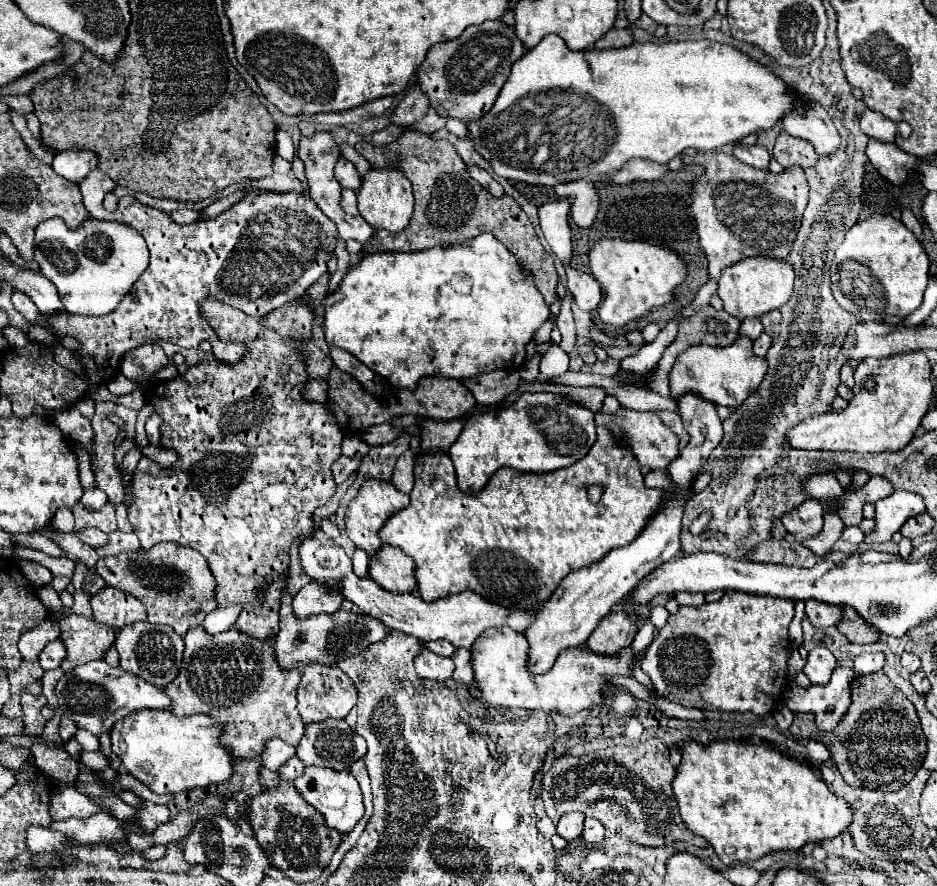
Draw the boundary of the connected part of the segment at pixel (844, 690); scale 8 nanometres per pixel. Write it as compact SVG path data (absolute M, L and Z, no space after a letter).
M836 667L826 685L810 685L804 689L790 683L784 691L784 703L794 713L814 713L816 725L824 731L832 731L848 711L852 679L854 671L850 667Z

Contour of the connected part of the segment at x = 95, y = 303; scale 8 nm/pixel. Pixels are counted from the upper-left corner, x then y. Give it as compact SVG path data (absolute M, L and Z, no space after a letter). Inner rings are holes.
M88 217L72 231L62 219L46 219L36 227L34 261L40 265L40 273L56 285L68 313L98 317L112 312L130 293L132 285L148 267L148 249L144 239L132 227L124 227L124 223ZM58 241L74 263L58 263Z

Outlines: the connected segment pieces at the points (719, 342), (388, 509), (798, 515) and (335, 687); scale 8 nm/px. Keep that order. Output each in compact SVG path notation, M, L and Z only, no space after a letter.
M712 305L700 307L700 309L696 311L694 317L682 317L682 319L678 319L678 335L676 335L674 343L664 351L662 359L658 361L656 373L654 373L656 377L652 379L650 389L656 391L656 393L660 393L660 395L664 395L664 397L670 397L670 391L668 391L668 373L670 373L670 369L672 369L676 357L678 357L680 353L684 353L688 347L700 345L700 343L712 345L712 347L724 347L724 345L730 345L730 343L738 337L738 325L740 325L740 319L728 315L726 311L716 311Z
M368 479L368 481L362 483L358 495L348 503L346 519L344 519L346 521L346 535L356 543L356 547L362 547L362 549L368 551L368 555L374 555L380 549L380 545L382 545L382 541L378 539L378 531L384 525L384 521L392 513L396 513L396 511L400 511L400 509L404 509L408 505L410 505L408 493L398 491L392 481Z
M806 499L804 503L800 503L800 507L786 511L780 519L786 531L792 533L796 541L806 541L808 537L816 535L822 529L822 515L824 515L824 509L820 501Z
M308 663L302 671L302 681L298 685L298 713L304 723L318 723L326 719L344 719L356 705L358 693L352 679L336 665Z

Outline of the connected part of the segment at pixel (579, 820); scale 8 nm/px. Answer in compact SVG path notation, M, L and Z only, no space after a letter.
M578 811L566 813L558 821L558 835L566 841L578 839L582 833L582 823L584 823L584 813L578 813Z

